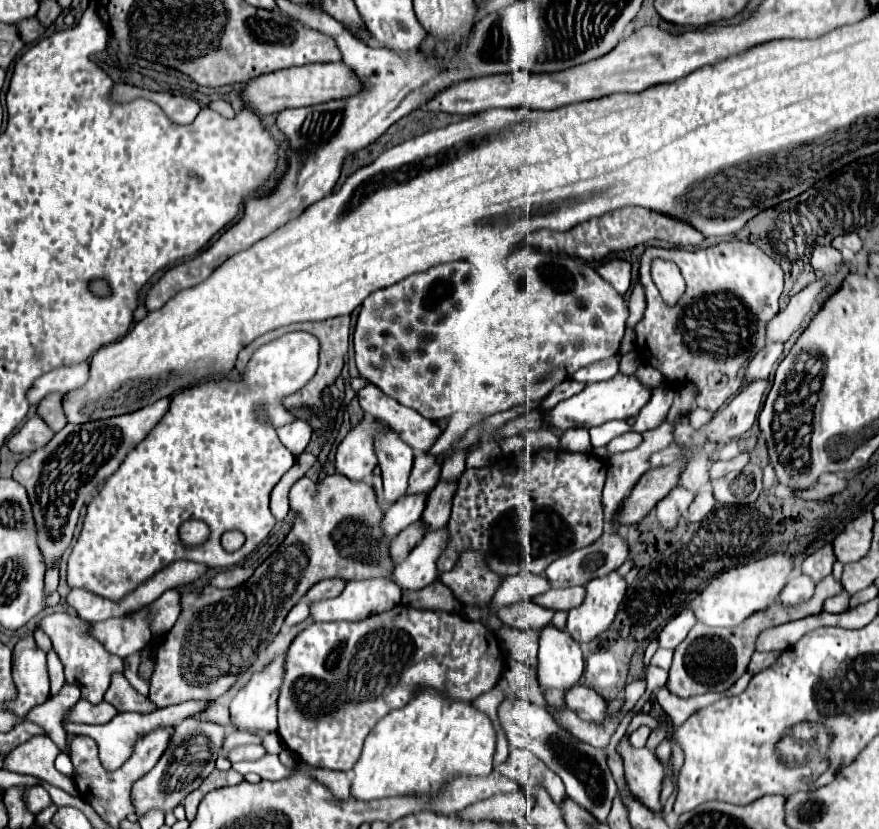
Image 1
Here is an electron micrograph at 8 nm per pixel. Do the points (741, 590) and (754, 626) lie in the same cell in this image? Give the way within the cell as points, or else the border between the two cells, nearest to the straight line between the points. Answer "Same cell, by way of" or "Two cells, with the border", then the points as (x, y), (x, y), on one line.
Two cells, with the border (697, 623), (730, 629), (745, 622), (746, 618), (749, 618), (752, 614), (758, 613), (760, 610), (766, 610), (766, 608), (774, 605), (778, 600)

